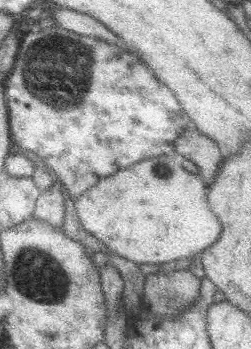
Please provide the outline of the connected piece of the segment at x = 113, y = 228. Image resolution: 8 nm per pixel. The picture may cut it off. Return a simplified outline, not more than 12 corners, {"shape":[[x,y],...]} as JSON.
{"shape":[[175,156],[99,179],[73,202],[106,251],[194,258],[220,235]]}

